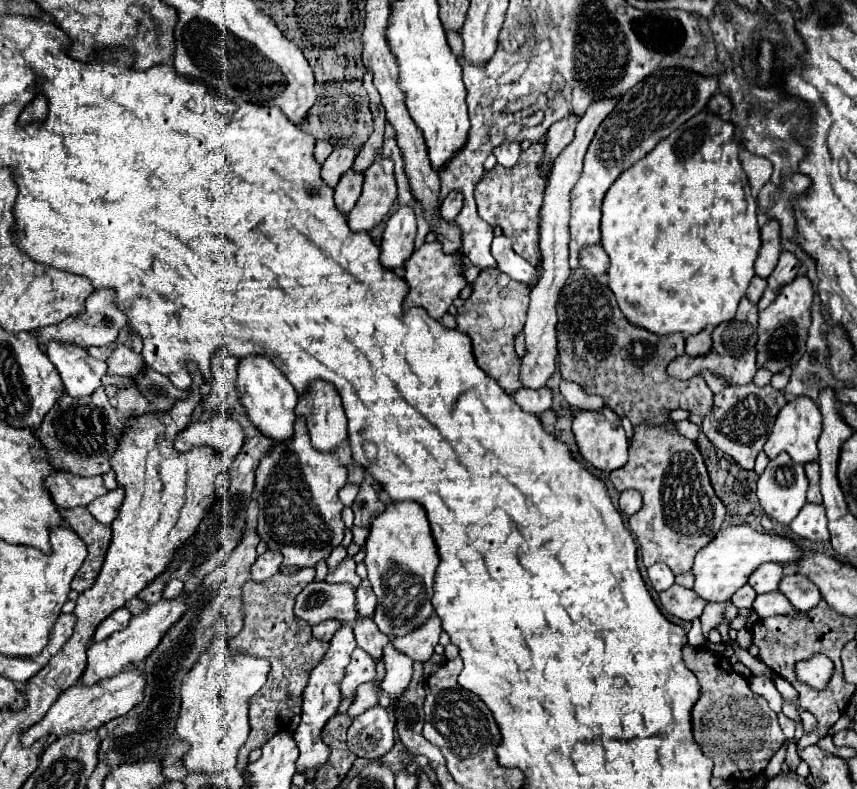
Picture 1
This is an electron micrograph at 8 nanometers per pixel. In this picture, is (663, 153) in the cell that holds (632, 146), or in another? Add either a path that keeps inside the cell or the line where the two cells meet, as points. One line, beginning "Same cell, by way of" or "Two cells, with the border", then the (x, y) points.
Two cells, with the border (615, 182), (622, 172), (634, 166), (638, 160), (652, 152), (662, 140), (668, 139), (672, 132), (675, 132), (680, 126), (688, 122)

